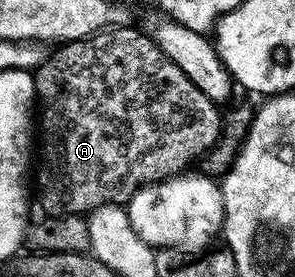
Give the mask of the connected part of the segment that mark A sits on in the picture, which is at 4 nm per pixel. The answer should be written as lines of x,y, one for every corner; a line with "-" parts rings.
113,25
106,30
98,31
96,35
91,35
88,39
74,39
58,46
54,50
57,52
54,55
52,52
45,62
36,68
33,76
36,87
36,102
41,103
39,158
35,163
35,195
37,191
42,205
46,207
46,212
49,215
81,215
92,211
95,207
100,207
103,203
128,204
131,196
139,188
150,183
159,183
163,179
170,179
173,175
188,172
192,168
189,166
192,163
194,166
206,151
216,145
217,138
221,136
223,115
222,112
217,112
220,111
218,104
210,101
207,93
203,93
203,89
195,86
191,77
187,77
187,73
183,73
183,69
179,69
179,65
175,65
175,61
167,58
146,32
144,35
143,32
136,31
133,27
117,26
121,25

